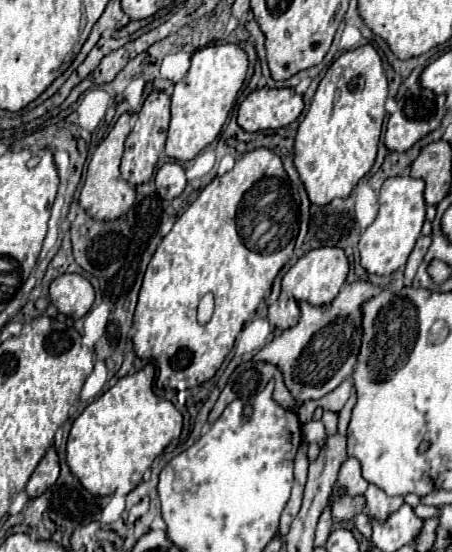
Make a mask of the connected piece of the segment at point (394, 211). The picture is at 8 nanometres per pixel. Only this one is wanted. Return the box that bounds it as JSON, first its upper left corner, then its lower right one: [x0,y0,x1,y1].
[359,177,425,275]

